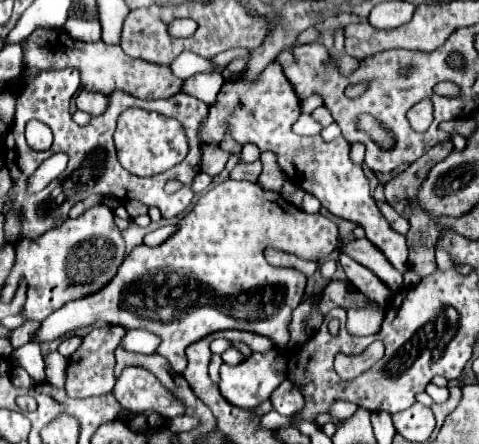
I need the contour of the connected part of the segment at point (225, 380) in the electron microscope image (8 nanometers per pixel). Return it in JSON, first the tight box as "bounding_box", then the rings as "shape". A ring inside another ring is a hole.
{"bounding_box":[220,350,288,408],"shape":[[[280,350],[276,352],[252,352],[252,356],[248,356],[244,362],[240,362],[238,366],[228,366],[228,364],[222,364],[220,366],[220,392],[222,396],[234,404],[234,406],[240,406],[240,408],[256,408],[258,404],[262,404],[264,400],[270,398],[270,394],[280,386],[280,382],[286,378],[284,376],[284,362],[288,358],[284,358],[280,354]]]}

